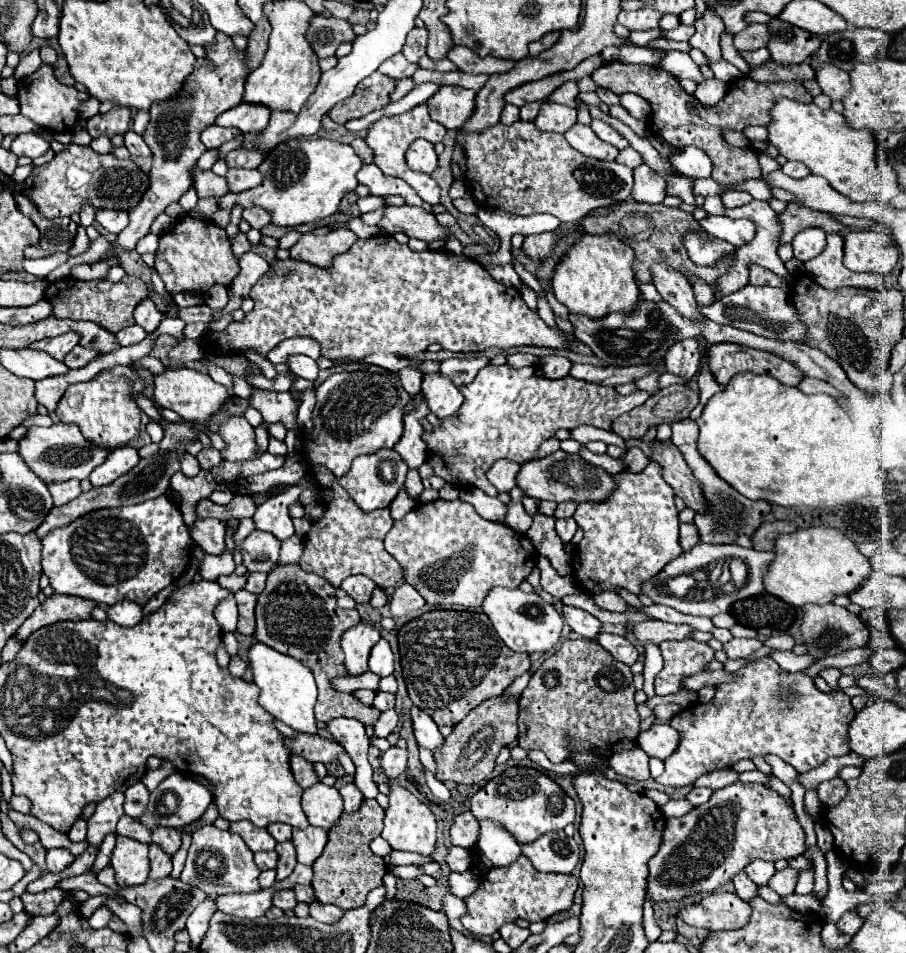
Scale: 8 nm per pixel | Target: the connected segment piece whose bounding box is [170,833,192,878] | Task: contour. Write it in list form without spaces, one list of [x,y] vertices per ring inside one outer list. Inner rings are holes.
[[[192,833],[182,836],[182,846],[178,852],[172,857],[173,869],[170,874],[172,878],[178,878],[183,870],[184,863],[187,857],[189,846],[191,845]]]

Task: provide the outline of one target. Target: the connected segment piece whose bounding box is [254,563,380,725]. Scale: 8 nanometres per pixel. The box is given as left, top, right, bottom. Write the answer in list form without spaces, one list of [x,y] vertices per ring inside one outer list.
[[[276,563],[268,573],[266,587],[256,603],[256,633],[254,637],[284,653],[300,663],[304,663],[316,679],[318,701],[316,701],[316,721],[328,723],[336,717],[358,719],[364,725],[374,725],[380,711],[362,705],[352,693],[338,693],[332,689],[330,681],[334,677],[346,677],[344,655],[340,647],[342,633],[352,625],[360,623],[356,609],[340,609],[336,605],[336,589],[322,577],[302,571],[296,563]]]

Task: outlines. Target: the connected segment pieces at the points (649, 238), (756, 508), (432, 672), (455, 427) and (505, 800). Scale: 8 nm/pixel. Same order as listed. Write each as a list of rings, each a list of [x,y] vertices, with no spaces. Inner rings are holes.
[[[624,201],[624,203],[616,203],[612,205],[610,213],[608,215],[588,215],[588,219],[582,219],[582,229],[586,233],[594,233],[594,235],[600,235],[600,233],[606,233],[606,231],[614,231],[622,243],[626,243],[628,247],[634,249],[634,255],[636,255],[636,261],[638,261],[638,269],[634,267],[634,275],[638,281],[642,283],[650,283],[652,281],[652,275],[650,275],[650,265],[652,261],[662,261],[662,263],[668,263],[672,267],[676,267],[680,273],[684,273],[686,277],[690,275],[696,275],[700,277],[702,281],[706,281],[710,287],[714,285],[714,281],[728,271],[730,263],[734,257],[726,257],[724,261],[720,261],[716,267],[698,267],[698,265],[692,265],[692,261],[688,259],[688,253],[682,245],[682,235],[688,231],[688,229],[696,229],[698,221],[692,217],[692,213],[684,213],[680,209],[672,209],[672,207],[666,207],[662,203],[658,205],[648,205],[648,203],[636,203],[636,201]]]
[[[692,419],[674,421],[674,423],[670,423],[670,427],[672,427],[670,441],[680,449],[684,461],[688,463],[688,467],[692,469],[692,473],[696,475],[696,479],[702,483],[704,497],[708,499],[708,513],[696,515],[696,519],[694,519],[694,525],[698,527],[700,539],[704,543],[734,543],[734,539],[738,535],[742,535],[742,533],[750,537],[760,527],[762,519],[770,513],[770,505],[766,501],[750,501],[750,499],[746,499],[736,489],[732,489],[726,481],[722,481],[720,477],[716,477],[716,473],[706,463],[706,459],[700,457],[700,453],[696,451],[698,427],[696,427],[696,423]]]
[[[428,611],[398,629],[398,647],[400,647],[400,665],[408,697],[416,707],[428,713],[436,725],[448,725],[448,727],[458,725],[466,717],[466,713],[470,713],[482,701],[502,695],[502,691],[516,677],[520,677],[530,669],[528,655],[512,653],[512,649],[508,649],[500,641],[500,637],[496,637],[496,631],[492,629],[484,613]]]
[[[486,365],[472,383],[458,389],[464,395],[460,413],[456,413],[456,417],[448,417],[448,421],[442,419],[442,425],[434,427],[432,433],[422,433],[424,443],[428,445],[426,461],[432,465],[434,475],[442,477],[446,483],[456,487],[472,485],[490,497],[498,495],[496,487],[486,479],[486,471],[494,461],[510,459],[526,463],[532,459],[540,443],[554,437],[558,429],[592,425],[608,431],[616,417],[632,411],[648,399],[648,393],[640,391],[622,397],[614,387],[578,381],[570,375],[552,381],[544,377],[540,367],[512,369],[508,365]],[[438,457],[446,471],[438,467]]]
[[[508,767],[494,779],[490,779],[472,799],[472,815],[478,819],[492,819],[502,825],[518,839],[520,845],[532,843],[548,831],[564,829],[574,823],[574,801],[564,793],[564,789],[550,779],[546,773],[532,767]]]

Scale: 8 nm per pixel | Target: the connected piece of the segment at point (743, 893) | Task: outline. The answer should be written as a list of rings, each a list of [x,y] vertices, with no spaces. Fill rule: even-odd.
[[[744,871],[736,873],[736,877],[732,877],[732,883],[734,883],[734,889],[736,889],[736,893],[738,893],[740,899],[748,901],[748,899],[756,897],[756,889],[758,889],[758,887],[756,887],[756,883],[752,883],[752,881],[748,879],[748,875],[746,875]]]

